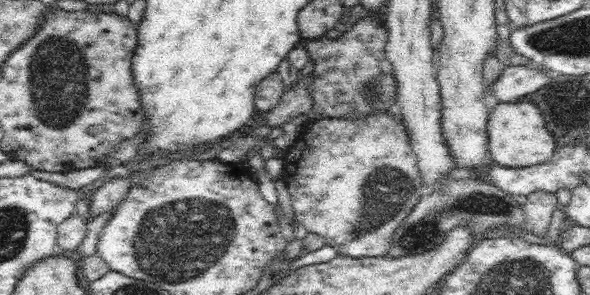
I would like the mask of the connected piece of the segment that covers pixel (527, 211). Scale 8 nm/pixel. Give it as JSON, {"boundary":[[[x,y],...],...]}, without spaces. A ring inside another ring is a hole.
{"boundary":[[[542,190],[528,194],[524,203],[525,233],[543,237],[546,235],[552,219],[552,213],[559,204],[556,193]]]}

